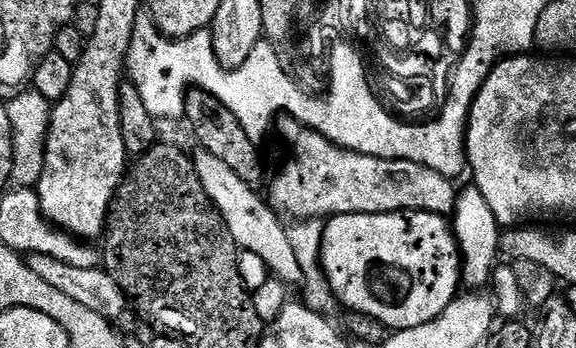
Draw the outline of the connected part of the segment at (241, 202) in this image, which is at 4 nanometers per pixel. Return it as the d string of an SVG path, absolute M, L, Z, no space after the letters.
M205 151L198 153L194 157L198 179L202 179L202 187L206 187L206 195L210 195L222 219L226 219L226 227L230 227L230 235L234 235L237 246L245 253L258 255L273 278L283 281L288 287L299 286L304 276L302 267L298 267L298 258L294 256L294 247L290 247L285 222L261 194L260 197L256 194L258 192L253 186L243 182L221 159Z

